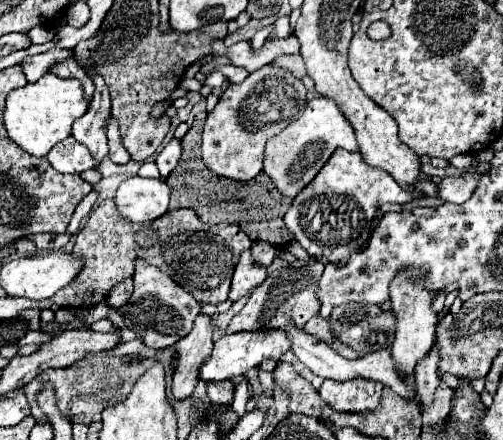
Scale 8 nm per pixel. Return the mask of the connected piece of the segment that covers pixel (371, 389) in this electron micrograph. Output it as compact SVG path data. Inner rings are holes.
M324 379L318 389L320 397L340 413L362 413L372 411L382 393L382 385L372 379L348 379L348 381L332 381Z

